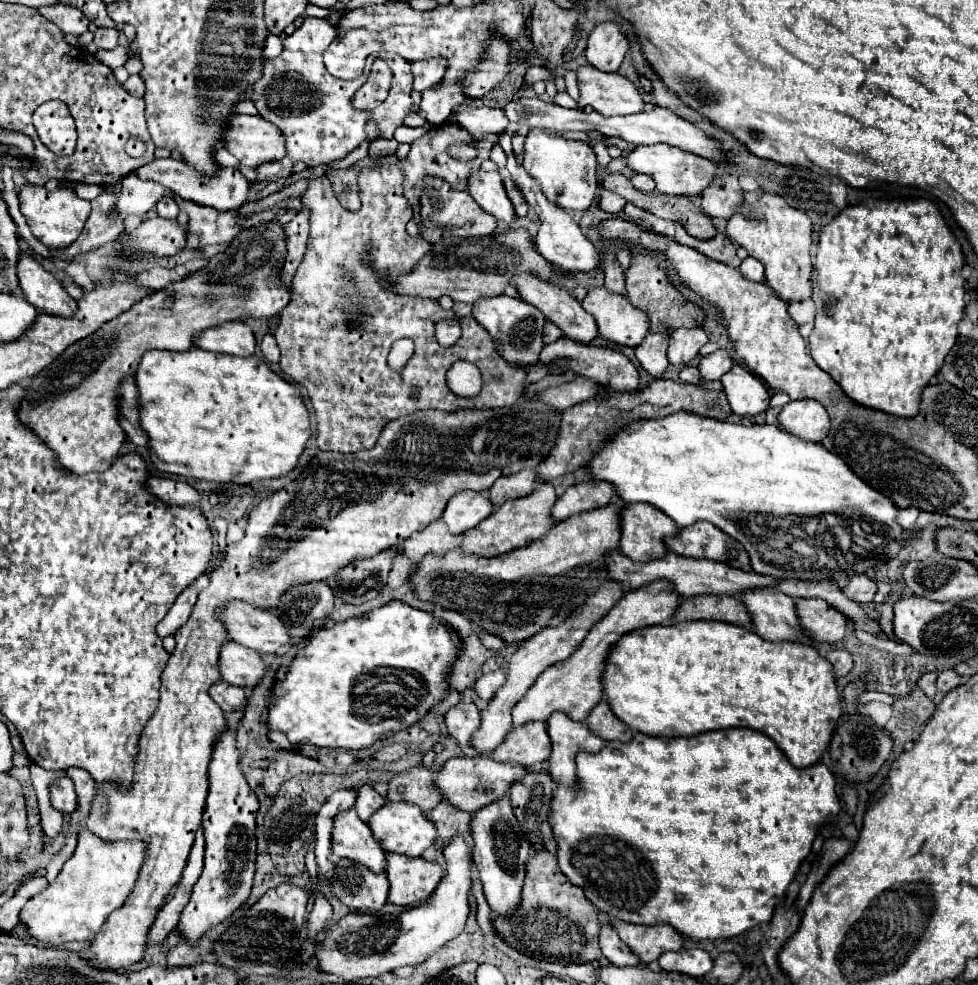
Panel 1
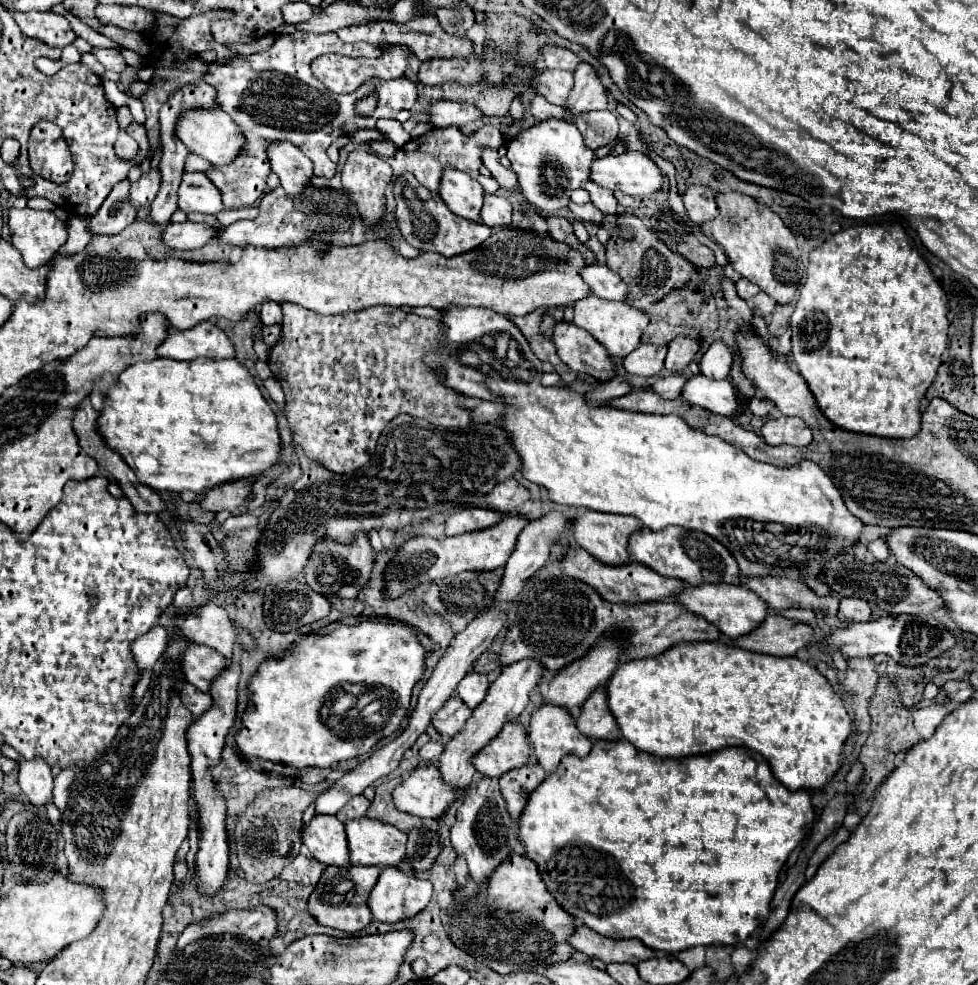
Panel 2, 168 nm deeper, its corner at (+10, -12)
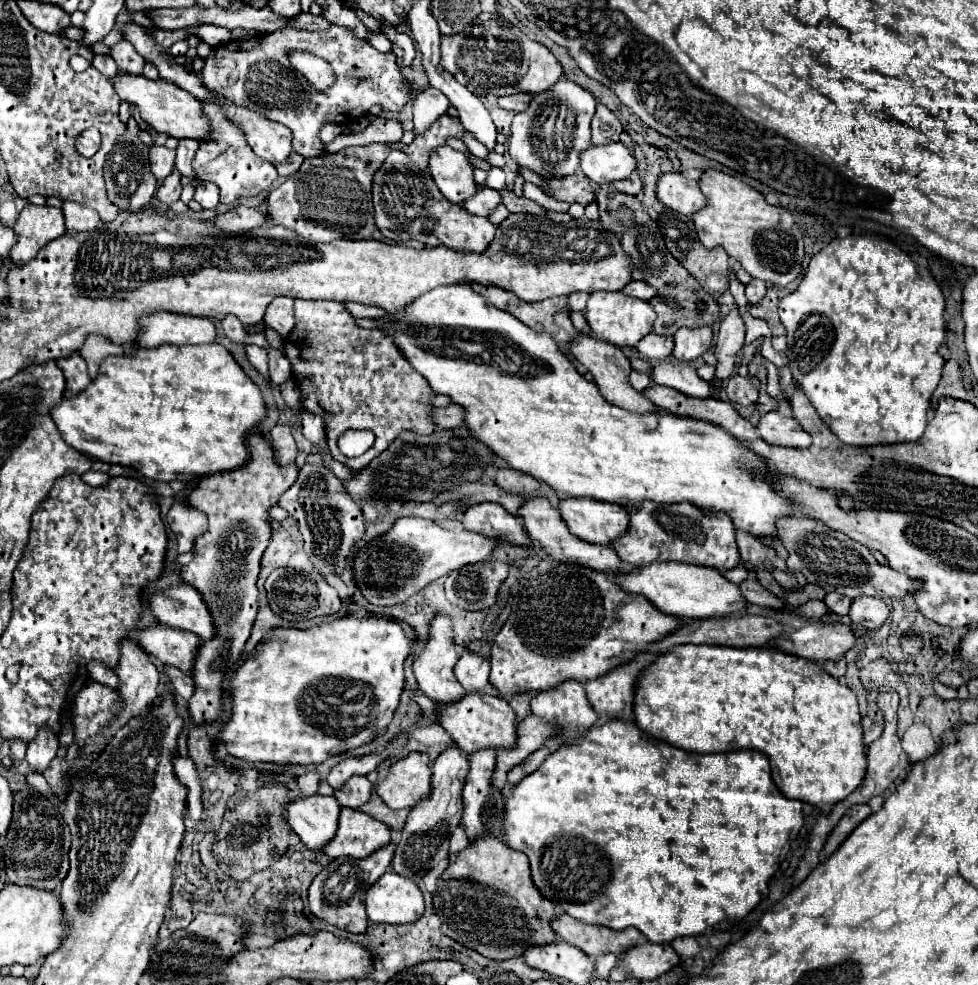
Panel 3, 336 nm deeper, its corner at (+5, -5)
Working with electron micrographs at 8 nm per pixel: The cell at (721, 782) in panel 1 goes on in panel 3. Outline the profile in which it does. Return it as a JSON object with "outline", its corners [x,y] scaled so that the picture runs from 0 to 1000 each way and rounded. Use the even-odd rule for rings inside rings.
{"outline":[[[622,732],[613,738],[605,738],[593,756],[575,756],[556,773],[556,777],[552,777],[544,787],[524,799],[524,809],[517,811],[515,854],[524,862],[540,868],[548,901],[558,913],[573,919],[575,925],[583,931],[597,937],[611,937],[630,945],[650,941],[667,957],[687,957],[693,951],[718,949],[722,943],[744,945],[753,937],[757,937],[785,909],[785,896],[798,882],[798,876],[804,872],[808,856],[816,850],[820,838],[820,815],[798,805],[798,801],[789,793],[785,769],[777,766],[777,762],[761,760],[732,766],[703,764],[699,760],[658,746],[646,732]]]}

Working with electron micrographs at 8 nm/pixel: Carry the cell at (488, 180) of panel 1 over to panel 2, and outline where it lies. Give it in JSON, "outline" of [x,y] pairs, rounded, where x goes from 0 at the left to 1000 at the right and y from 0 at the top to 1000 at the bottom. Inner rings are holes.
{"outline":[[[463,171],[453,173],[447,197],[453,201],[453,205],[463,217],[490,225],[490,213],[494,209],[494,191],[480,177]]]}

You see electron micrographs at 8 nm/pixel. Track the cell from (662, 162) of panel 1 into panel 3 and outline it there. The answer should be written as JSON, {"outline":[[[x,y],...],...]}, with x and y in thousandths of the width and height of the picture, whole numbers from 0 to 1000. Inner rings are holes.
{"outline":[[[634,143],[626,147],[605,147],[593,157],[593,170],[601,182],[611,188],[640,182],[650,174],[652,163]]]}

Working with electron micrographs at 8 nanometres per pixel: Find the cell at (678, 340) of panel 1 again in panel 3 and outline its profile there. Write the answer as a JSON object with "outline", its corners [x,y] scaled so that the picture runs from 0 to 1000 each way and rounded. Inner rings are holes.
{"outline":[[[697,332],[689,340],[689,356],[687,362],[691,366],[710,366],[716,362],[728,348],[728,332],[714,332],[714,334],[703,334]]]}

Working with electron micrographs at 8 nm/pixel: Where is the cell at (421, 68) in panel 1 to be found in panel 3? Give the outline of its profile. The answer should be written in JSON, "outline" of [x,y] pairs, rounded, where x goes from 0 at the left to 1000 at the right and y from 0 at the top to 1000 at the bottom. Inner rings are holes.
{"outline":[[[491,13],[487,17],[487,23],[483,23],[481,29],[462,36],[462,38],[452,38],[452,48],[450,48],[450,66],[464,76],[468,84],[474,84],[481,88],[485,96],[524,96],[524,94],[556,94],[564,84],[569,84],[573,78],[577,78],[575,66],[569,62],[569,58],[550,42],[544,42],[536,31],[526,27],[521,21],[511,17],[509,13]],[[474,52],[474,70],[468,66],[468,60],[472,58]]]}

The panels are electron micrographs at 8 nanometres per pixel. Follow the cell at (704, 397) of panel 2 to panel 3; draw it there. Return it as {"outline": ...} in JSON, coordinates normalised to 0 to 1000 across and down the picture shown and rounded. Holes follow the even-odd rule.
{"outline":[[[671,366],[667,369],[669,375],[669,389],[687,393],[691,397],[697,397],[703,403],[716,403],[724,405],[730,401],[730,389],[724,389],[714,383],[712,375],[708,371],[695,371],[685,366]]]}

